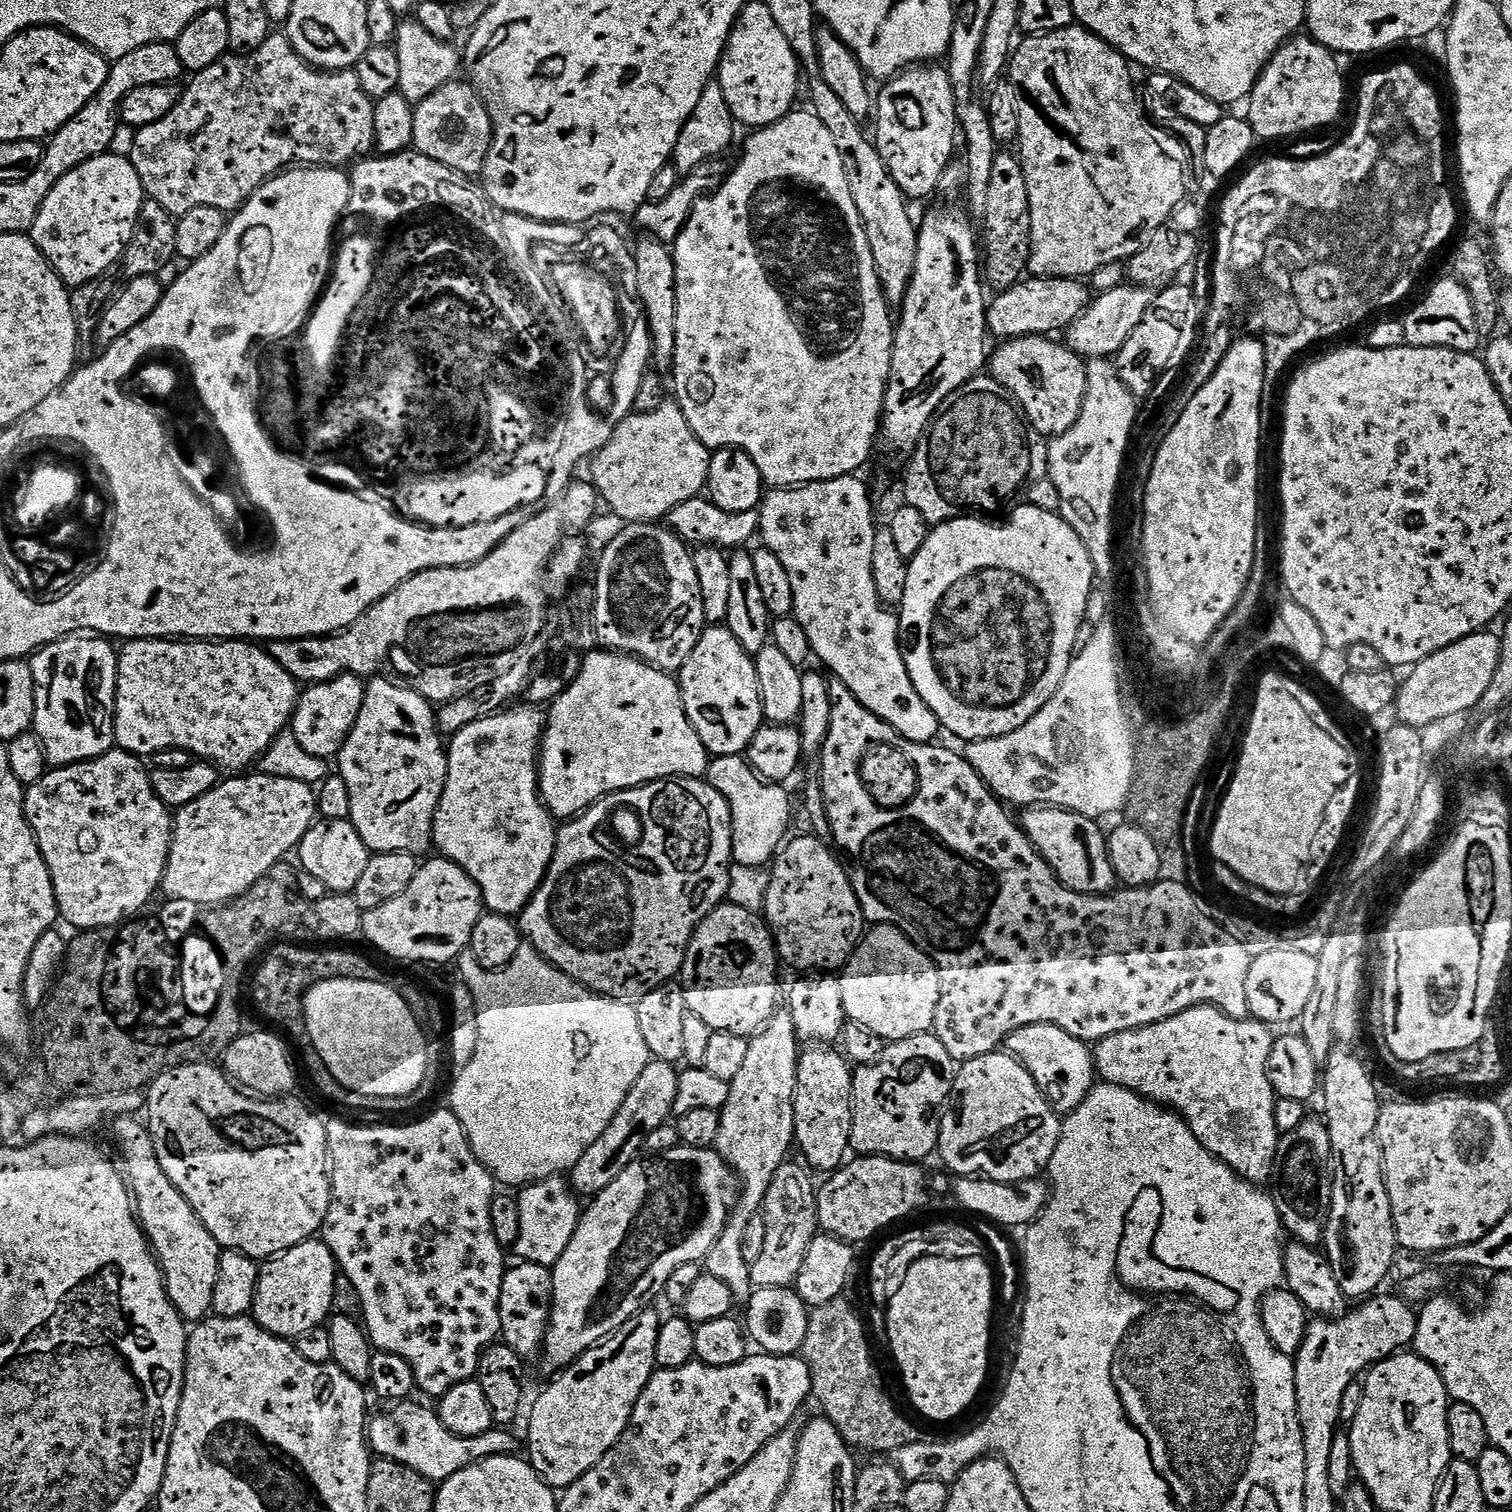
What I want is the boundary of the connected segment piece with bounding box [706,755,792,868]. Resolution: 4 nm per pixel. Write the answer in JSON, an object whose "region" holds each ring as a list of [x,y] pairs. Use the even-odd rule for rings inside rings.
{"region":[[[743,755],[717,756],[708,765],[706,779],[728,799],[733,813],[744,812],[744,828],[752,832],[744,840],[744,848],[733,847],[732,858],[736,864],[751,868],[764,868],[771,865],[789,835],[788,823],[792,820],[792,800],[788,797],[787,787],[776,782],[763,780]]]}

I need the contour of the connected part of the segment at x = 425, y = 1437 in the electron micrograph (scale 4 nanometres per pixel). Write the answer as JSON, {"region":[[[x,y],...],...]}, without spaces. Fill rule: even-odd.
{"region":[[[400,1402],[381,1416],[373,1415],[366,1429],[371,1451],[377,1457],[404,1464],[433,1482],[443,1482],[458,1470],[491,1456],[510,1456],[517,1451],[512,1430],[494,1426],[477,1436],[456,1436],[441,1422],[439,1415],[420,1404]]]}

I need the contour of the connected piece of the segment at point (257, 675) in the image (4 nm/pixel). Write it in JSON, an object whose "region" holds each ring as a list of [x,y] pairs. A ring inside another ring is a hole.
{"region":[[[153,638],[151,640],[129,640],[121,647],[118,652],[118,674],[116,675],[116,744],[119,745],[123,751],[131,752],[133,756],[139,756],[141,758],[149,758],[155,752],[164,752],[167,748],[181,748],[184,752],[193,752],[193,757],[199,758],[204,762],[211,762],[221,769],[224,768],[236,768],[232,770],[244,770],[248,763],[259,761],[264,752],[268,750],[273,742],[275,742],[277,736],[285,731],[289,727],[292,719],[292,713],[296,711],[296,701],[298,699],[298,684],[297,681],[292,679],[290,674],[286,674],[286,670],[282,670],[282,666],[278,666],[278,662],[273,658],[267,650],[263,647],[257,646],[255,643],[247,640],[190,640],[187,638]]]}

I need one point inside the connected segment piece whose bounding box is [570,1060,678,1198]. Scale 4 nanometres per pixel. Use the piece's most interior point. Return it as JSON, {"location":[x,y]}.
{"location":[647,1105]}

